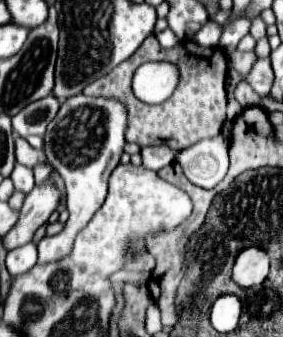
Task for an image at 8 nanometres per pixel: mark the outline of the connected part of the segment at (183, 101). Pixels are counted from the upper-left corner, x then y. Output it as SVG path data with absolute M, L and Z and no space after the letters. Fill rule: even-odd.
M154 35L146 37L144 43L136 49L136 53L114 67L108 75L96 79L84 89L86 95L92 97L116 97L128 105L130 125L126 131L126 141L134 141L138 145L168 145L175 150L182 150L200 139L210 139L218 135L226 116L226 57L216 49L204 49L192 41L178 43L176 47L162 49ZM138 61L168 61L174 63L180 71L180 81L171 98L160 105L148 105L134 97L132 93L132 75L138 67Z

